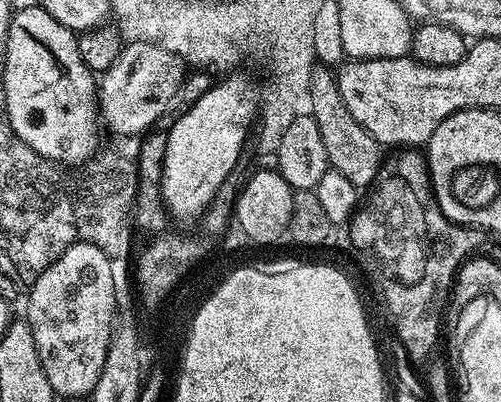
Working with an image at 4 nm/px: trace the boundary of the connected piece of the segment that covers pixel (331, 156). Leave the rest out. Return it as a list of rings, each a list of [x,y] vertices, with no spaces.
[[[322,60],[312,64],[311,79],[308,80],[313,112],[320,136],[323,137],[327,163],[331,169],[340,171],[342,176],[352,181],[359,190],[369,187],[382,168],[380,153],[382,148],[373,136],[355,120],[340,96],[338,81],[333,69],[330,70]]]

